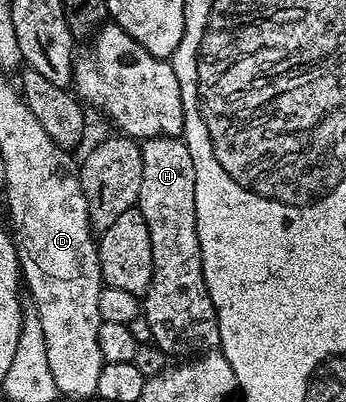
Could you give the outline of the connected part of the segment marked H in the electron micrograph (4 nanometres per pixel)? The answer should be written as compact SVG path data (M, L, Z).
M166 138L156 140L143 140L142 145L142 161L144 162L144 174L140 182L140 194L138 195L138 203L136 205L140 214L144 214L144 222L148 222L148 234L152 238L152 282L150 289L144 294L140 308L144 313L144 319L150 327L150 338L153 347L159 348L161 352L166 353L167 357L174 358L193 358L199 353L207 352L210 349L218 348L218 339L220 338L220 330L218 329L218 319L216 318L216 310L212 306L212 298L208 294L208 286L204 282L204 266L202 265L202 255L200 254L200 238L196 234L196 166L192 166L192 154L185 150L170 148L171 141Z

